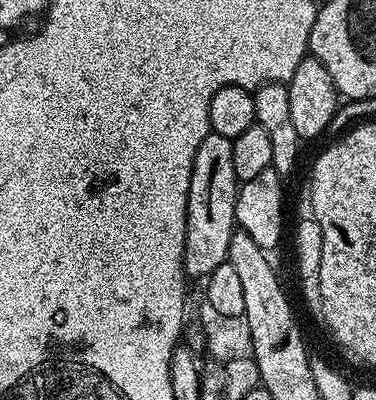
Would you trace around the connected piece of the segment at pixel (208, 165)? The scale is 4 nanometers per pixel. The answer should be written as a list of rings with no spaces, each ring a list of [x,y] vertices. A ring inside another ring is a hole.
[[[210,132],[201,140],[191,165],[187,193],[187,227],[185,228],[184,273],[206,278],[218,264],[227,261],[227,248],[235,223],[237,179],[233,172],[232,139]]]

